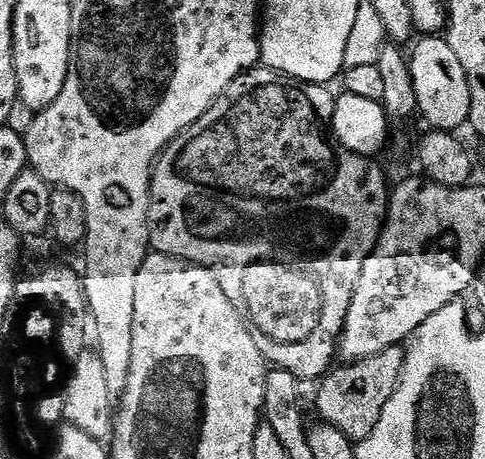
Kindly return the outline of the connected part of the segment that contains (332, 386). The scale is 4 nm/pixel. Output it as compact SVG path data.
M398 346L388 348L371 358L354 360L348 366L334 367L329 375L316 385L317 412L324 423L330 424L346 435L352 442L360 442L379 426L383 406L395 394L397 383L401 380L401 371L405 365L406 349Z

